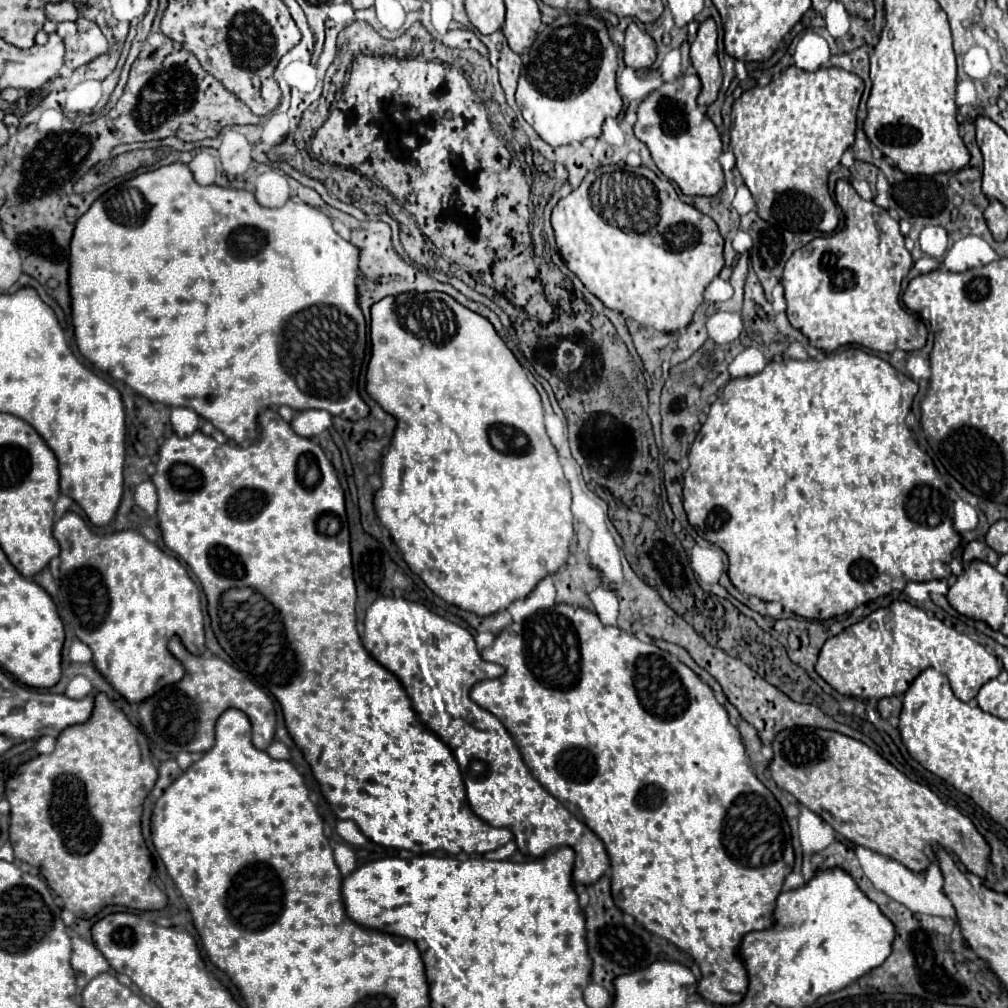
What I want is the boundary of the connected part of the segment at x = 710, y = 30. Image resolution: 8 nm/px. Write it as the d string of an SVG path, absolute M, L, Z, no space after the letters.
M708 18L700 24L698 36L690 46L690 60L702 82L702 92L698 96L700 106L710 106L716 100L718 90L722 86L722 70L716 56L716 38L716 24L712 18Z

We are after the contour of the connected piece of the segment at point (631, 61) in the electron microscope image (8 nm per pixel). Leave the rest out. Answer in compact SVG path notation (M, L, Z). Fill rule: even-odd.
M634 22L626 28L626 40L623 43L623 61L634 70L650 68L656 60L656 42Z

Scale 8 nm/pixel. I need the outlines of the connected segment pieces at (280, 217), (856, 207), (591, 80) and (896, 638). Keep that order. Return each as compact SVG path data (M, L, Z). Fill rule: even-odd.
M174 162L174 164L162 166L158 170L142 172L138 176L134 176L134 178L130 178L130 180L114 186L114 188L110 188L106 194L102 194L88 208L86 214L82 214L76 220L76 226L74 226L74 232L72 232L72 240L70 240L70 266L68 266L68 274L70 274L68 284L70 284L70 298L72 298L72 304L70 304L72 306L72 326L74 326L76 344L78 344L78 350L82 352L82 356L86 356L94 366L98 366L100 370L108 372L116 380L126 382L138 394L146 396L152 402L162 402L166 406L186 406L186 408L192 408L196 414L200 414L202 418L210 420L226 438L230 438L230 440L234 440L238 444L242 444L244 440L252 440L256 436L256 418L258 418L258 412L262 408L268 408L268 406L282 406L282 404L286 404L286 406L290 406L294 410L320 408L320 410L328 410L332 416L340 416L340 418L346 418L346 420L360 420L360 418L368 416L368 406L360 398L360 394L356 390L354 378L360 376L360 370L362 370L362 364L364 364L364 352L366 352L368 338L366 338L366 322L364 322L362 310L360 310L360 306L356 302L356 286L354 286L354 280L356 280L356 274L358 274L356 254L358 254L356 246L352 246L348 240L342 240L334 232L330 218L322 210L316 210L316 208L312 208L308 204L296 204L296 202L288 200L282 208L264 208L264 206L260 206L256 202L256 198L254 198L252 192L246 192L246 190L230 190L230 188L222 188L222 186L200 186L200 184L196 184L194 178L192 178L190 168L186 164L182 164L182 162Z
M846 180L836 182L836 202L846 214L844 228L834 236L812 240L804 248L796 250L786 262L782 286L790 324L798 328L814 348L826 352L834 352L846 344L860 344L876 352L920 350L926 344L926 326L922 318L900 308L900 282L912 268L912 256L904 246L898 222L892 220L884 208L862 200Z
M562 14L538 34L528 56L530 62L518 80L516 102L524 120L550 146L598 138L604 120L622 112L622 98L616 90L618 56L602 20L588 14Z
M892 602L888 608L880 608L866 616L864 620L852 624L850 628L842 630L838 636L828 638L824 642L818 662L816 662L816 672L840 694L852 696L852 698L862 698L862 700L882 700L890 696L902 696L912 680L926 668L934 668L942 674L948 676L954 694L962 702L970 702L976 698L978 690L992 678L996 678L1002 670L999 659L988 652L982 644L971 640L971 636L959 632L954 626L945 624L943 621L934 618L934 614L926 612L922 608L916 608L908 602ZM876 622L878 626L872 628L870 624Z

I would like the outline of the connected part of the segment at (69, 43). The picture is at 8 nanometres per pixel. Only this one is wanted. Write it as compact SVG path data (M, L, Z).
M80 16L74 22L60 22L58 36L64 40L66 46L64 64L68 70L88 64L90 60L108 50L108 42L100 28L84 16Z

